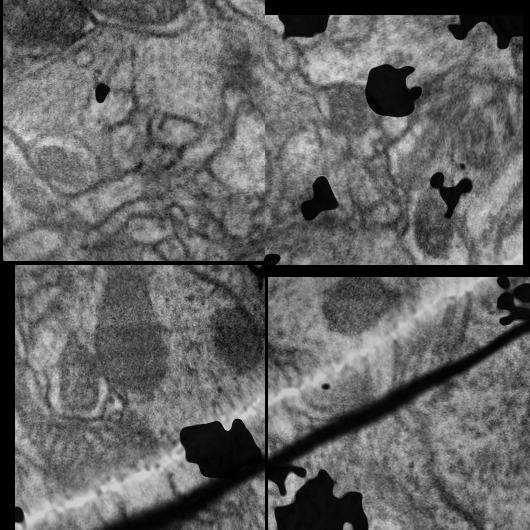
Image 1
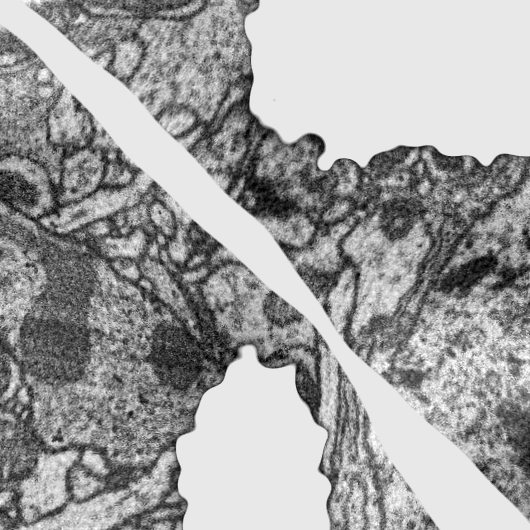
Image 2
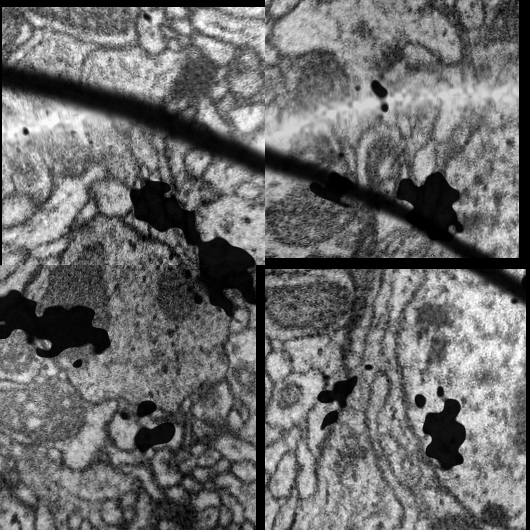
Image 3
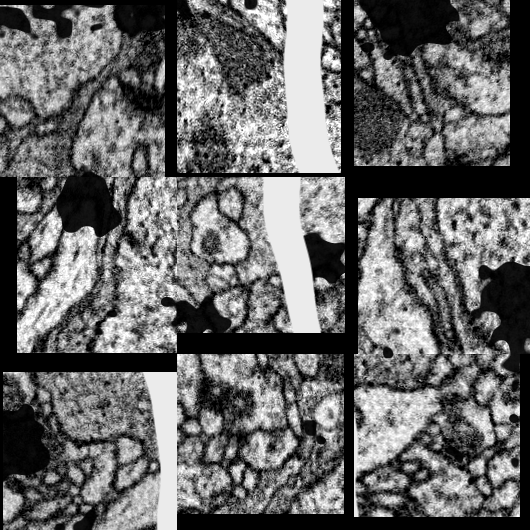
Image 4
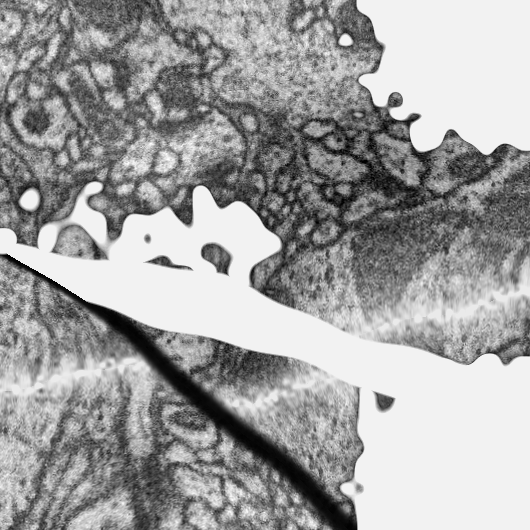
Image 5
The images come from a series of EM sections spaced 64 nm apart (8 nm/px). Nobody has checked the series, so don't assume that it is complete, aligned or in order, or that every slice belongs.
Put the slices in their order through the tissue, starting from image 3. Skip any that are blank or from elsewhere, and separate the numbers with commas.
3, 1, 2, 5, 4

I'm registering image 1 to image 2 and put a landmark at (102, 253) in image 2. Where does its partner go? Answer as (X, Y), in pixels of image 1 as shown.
(146, 235)

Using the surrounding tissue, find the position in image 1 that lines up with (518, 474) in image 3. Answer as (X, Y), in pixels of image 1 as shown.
(528, 493)

